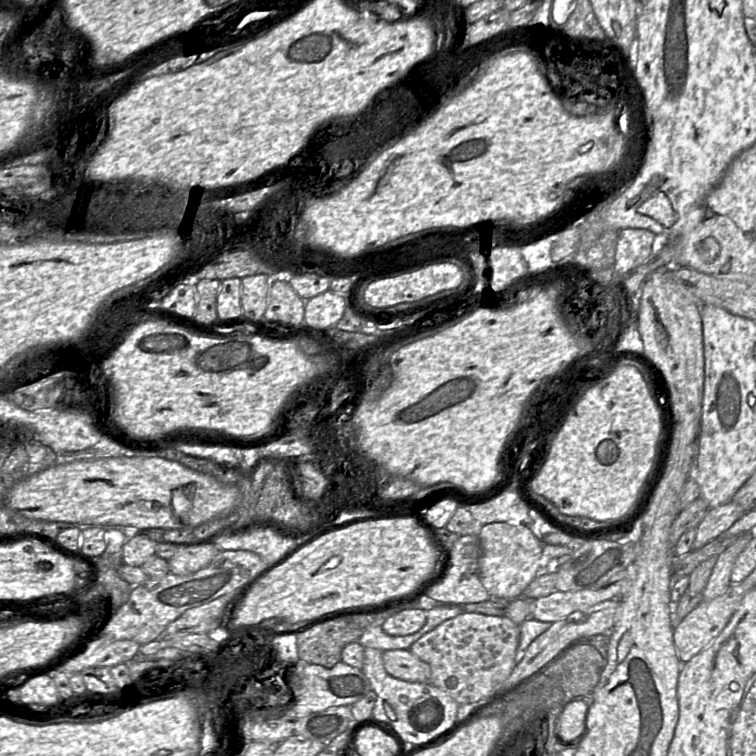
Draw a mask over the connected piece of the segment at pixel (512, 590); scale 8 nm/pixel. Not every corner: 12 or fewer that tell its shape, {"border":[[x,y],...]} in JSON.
{"border":[[524,525],[482,527],[480,579],[514,600],[540,574],[542,542]]}

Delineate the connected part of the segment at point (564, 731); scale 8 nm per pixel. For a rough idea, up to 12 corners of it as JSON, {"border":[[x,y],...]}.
{"border":[[572,700],[556,721],[564,744],[586,732],[588,702]]}

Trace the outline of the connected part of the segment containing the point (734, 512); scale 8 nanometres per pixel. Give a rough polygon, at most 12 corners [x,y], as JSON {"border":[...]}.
{"border":[[732,501],[709,508],[692,550],[718,538],[747,512]]}

